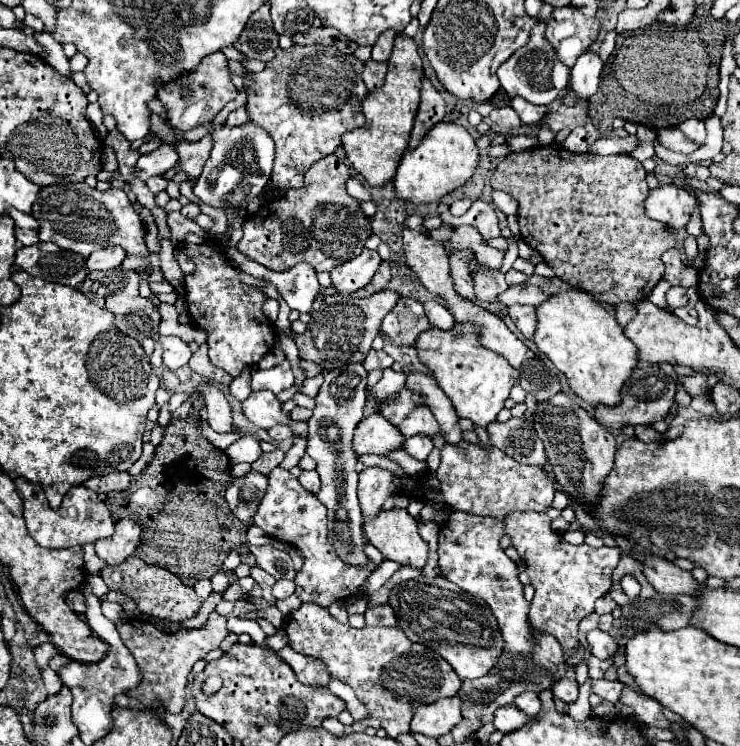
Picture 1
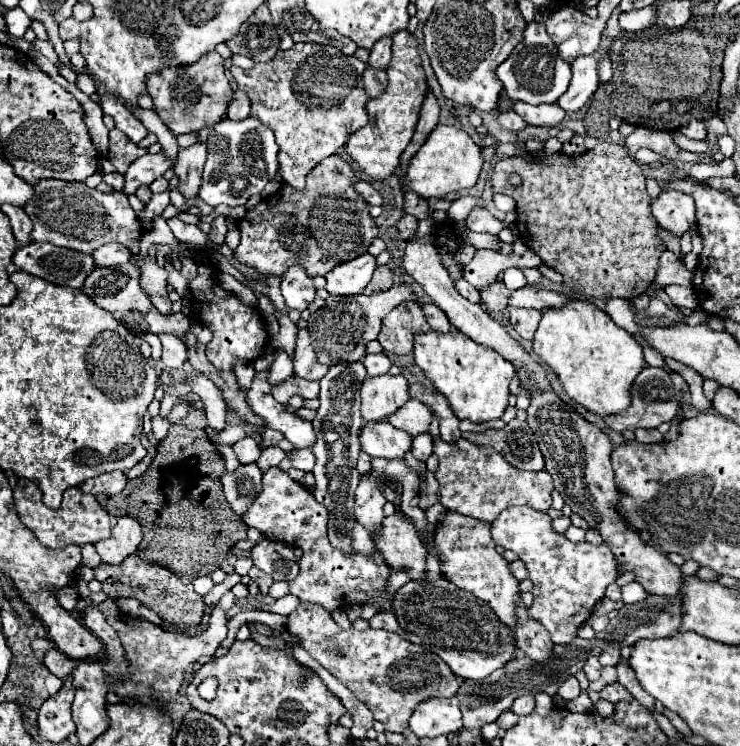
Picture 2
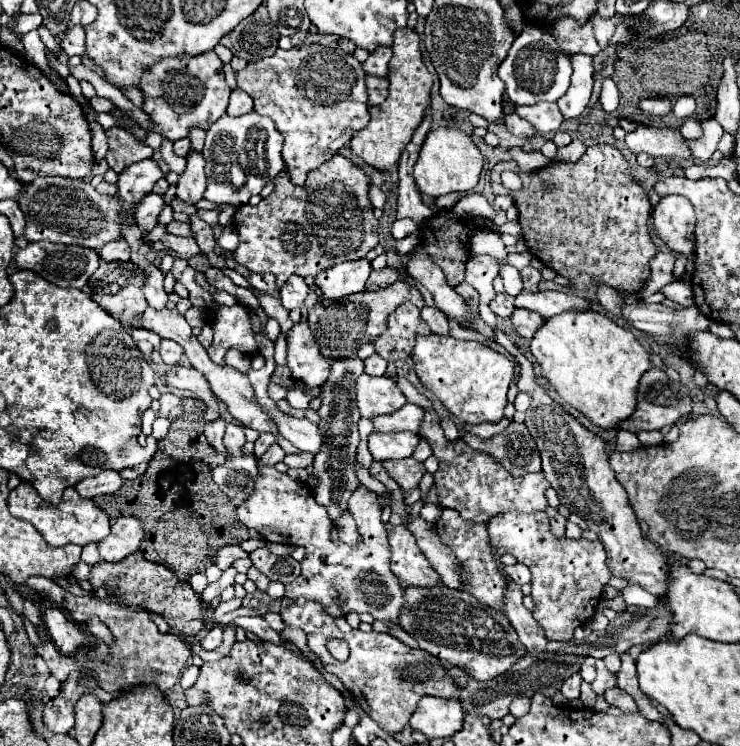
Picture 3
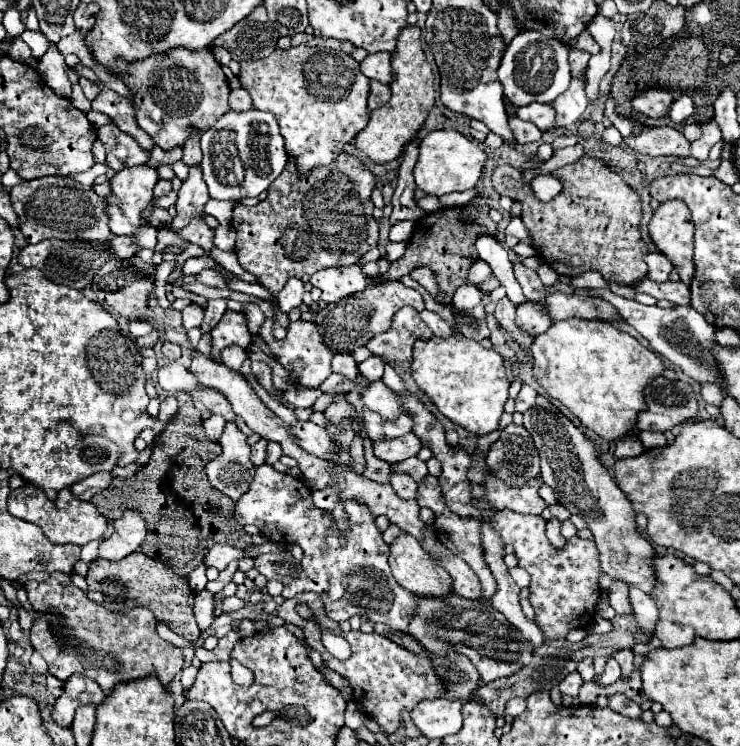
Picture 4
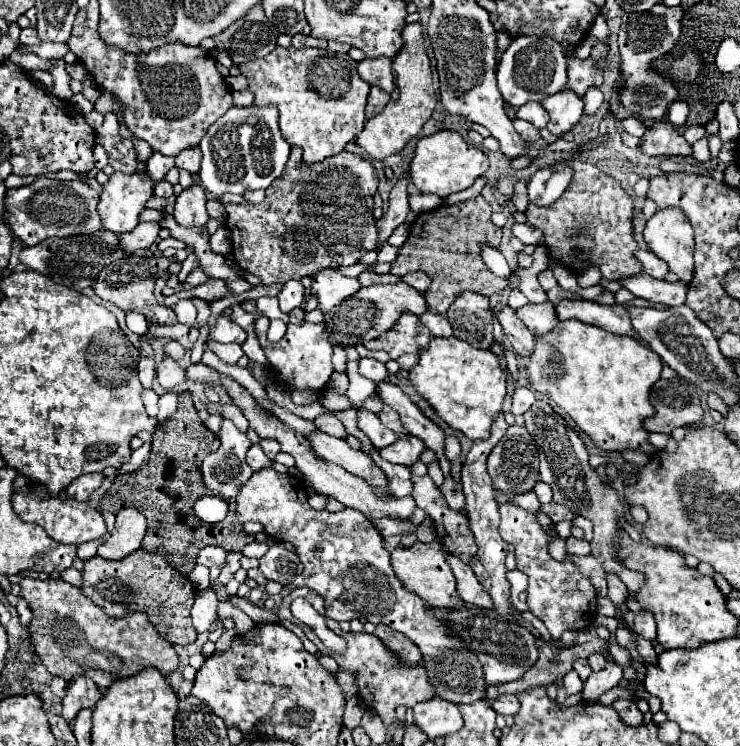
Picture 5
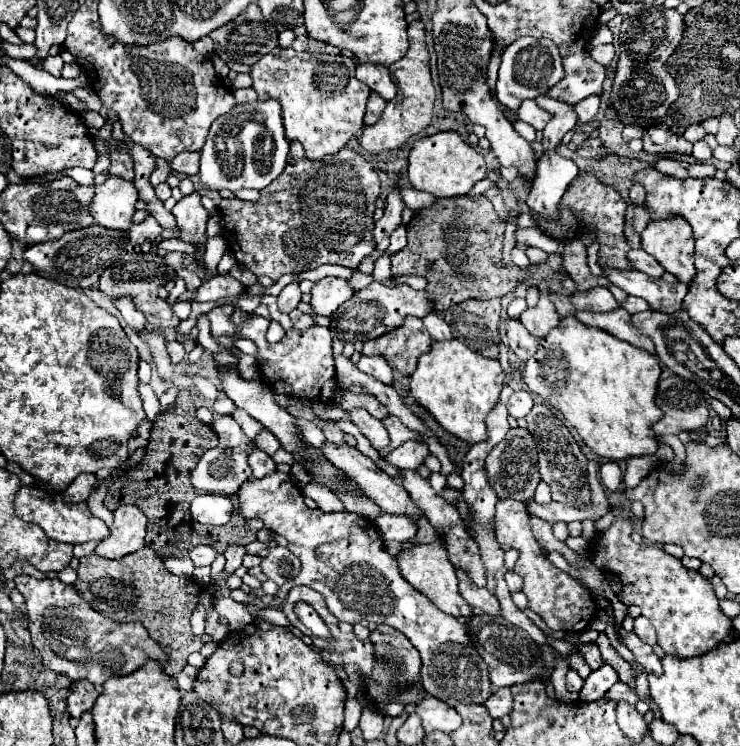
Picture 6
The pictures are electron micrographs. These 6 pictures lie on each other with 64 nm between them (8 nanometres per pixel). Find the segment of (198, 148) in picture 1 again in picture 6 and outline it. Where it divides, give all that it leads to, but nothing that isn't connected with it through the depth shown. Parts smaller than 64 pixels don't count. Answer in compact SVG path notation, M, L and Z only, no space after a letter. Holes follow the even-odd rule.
M194 190L192 194L184 196L172 208L172 214L182 230L182 240L190 244L206 244L206 222L210 214L202 206L202 196Z

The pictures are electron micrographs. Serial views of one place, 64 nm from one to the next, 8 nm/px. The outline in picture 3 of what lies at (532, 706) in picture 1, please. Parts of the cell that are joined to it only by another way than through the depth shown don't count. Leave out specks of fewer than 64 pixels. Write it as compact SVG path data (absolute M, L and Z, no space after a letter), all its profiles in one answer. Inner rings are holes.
M520 696L520 698L516 698L516 700L510 704L510 714L516 716L516 718L520 718L520 716L528 714L528 708L530 708L530 698Z

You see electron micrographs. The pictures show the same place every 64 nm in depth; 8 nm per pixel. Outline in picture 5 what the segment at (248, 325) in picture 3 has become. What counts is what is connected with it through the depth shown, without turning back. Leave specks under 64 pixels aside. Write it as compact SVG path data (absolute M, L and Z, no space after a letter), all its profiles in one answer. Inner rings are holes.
M224 312L218 320L218 324L210 330L210 340L222 342L222 344L228 344L228 342L244 344L246 332L238 324L232 322L232 312Z

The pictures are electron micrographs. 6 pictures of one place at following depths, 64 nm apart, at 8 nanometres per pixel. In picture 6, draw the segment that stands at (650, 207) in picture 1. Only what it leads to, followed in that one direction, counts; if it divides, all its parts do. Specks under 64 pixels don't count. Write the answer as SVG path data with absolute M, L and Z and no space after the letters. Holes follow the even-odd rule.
M682 216L652 220L640 236L642 248L652 254L666 272L674 274L684 284L694 278L694 238L692 228L688 228Z

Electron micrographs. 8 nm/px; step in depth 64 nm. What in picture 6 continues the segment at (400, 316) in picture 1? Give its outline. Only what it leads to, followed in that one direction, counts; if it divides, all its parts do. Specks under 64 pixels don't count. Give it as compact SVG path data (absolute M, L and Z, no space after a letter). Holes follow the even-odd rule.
M406 316L402 328L394 328L392 332L378 336L374 340L364 342L364 354L380 354L388 360L390 366L398 368L402 374L410 376L416 368L418 356L428 352L432 346L432 336L424 328L420 318Z

